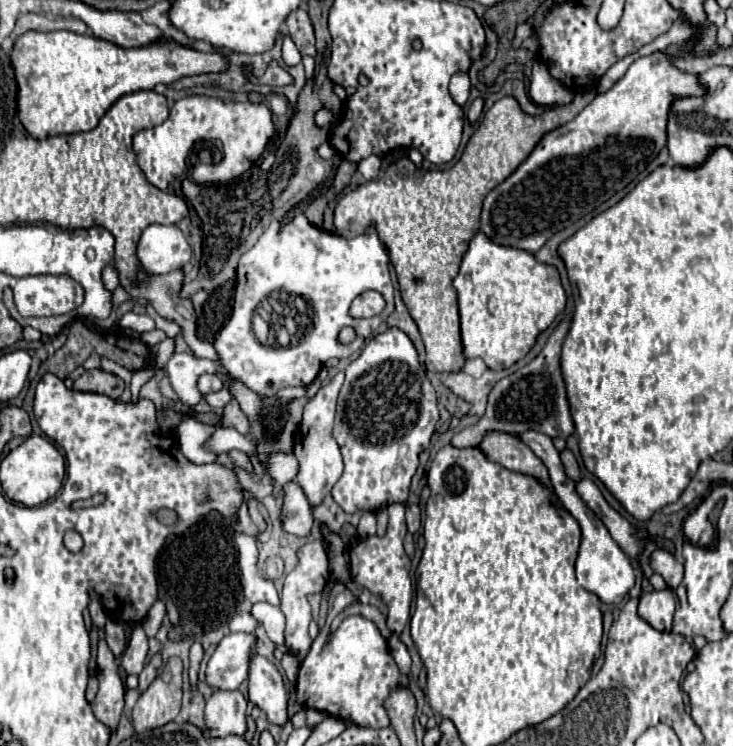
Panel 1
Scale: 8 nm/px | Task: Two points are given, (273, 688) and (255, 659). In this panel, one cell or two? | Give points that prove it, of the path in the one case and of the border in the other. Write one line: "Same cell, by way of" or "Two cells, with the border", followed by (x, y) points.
Same cell, by way of (262, 681)

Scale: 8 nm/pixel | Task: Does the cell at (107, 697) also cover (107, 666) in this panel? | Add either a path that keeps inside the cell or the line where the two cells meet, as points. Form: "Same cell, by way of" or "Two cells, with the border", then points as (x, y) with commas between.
Same cell, by way of (109, 682)

